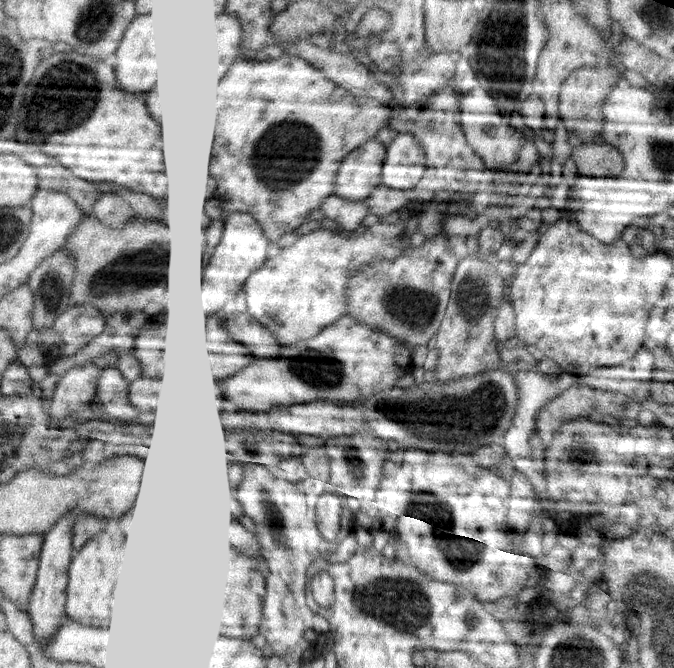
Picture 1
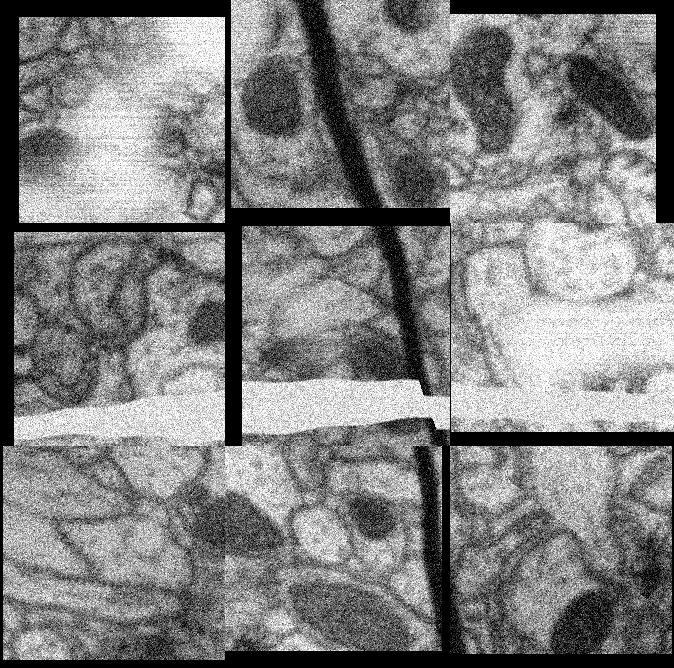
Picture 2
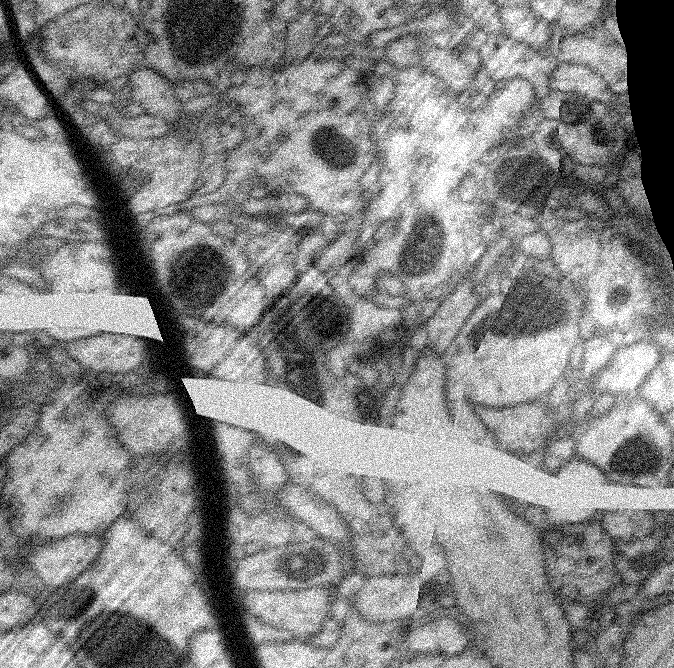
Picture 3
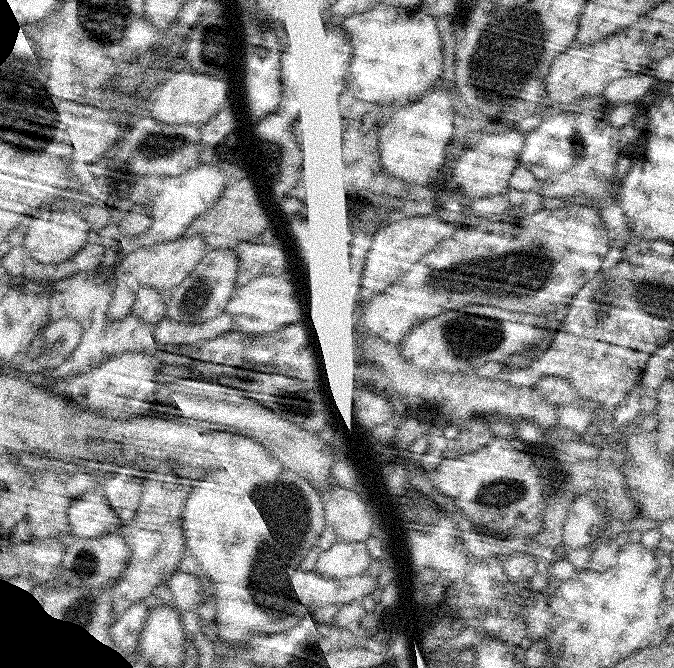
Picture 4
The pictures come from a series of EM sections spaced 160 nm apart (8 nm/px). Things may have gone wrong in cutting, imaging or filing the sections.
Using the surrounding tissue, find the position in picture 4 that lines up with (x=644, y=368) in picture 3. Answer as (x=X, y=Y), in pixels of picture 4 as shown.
(x=150, y=628)

